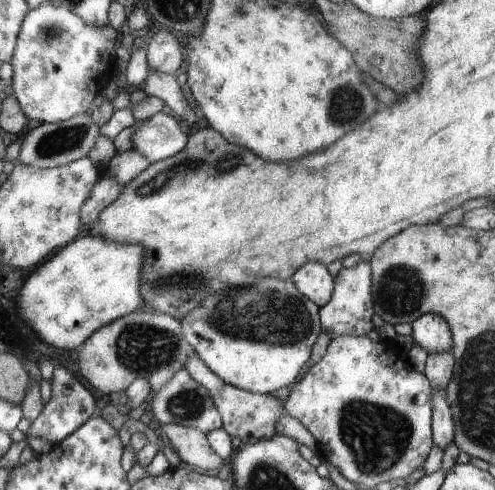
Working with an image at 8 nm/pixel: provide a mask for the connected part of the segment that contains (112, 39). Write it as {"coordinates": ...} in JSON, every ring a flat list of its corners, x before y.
{"coordinates":[[44,1,41,5,30,8,29,13,26,14,24,21,21,24,21,30,18,33,17,46,14,49,13,57,10,60,10,64,13,66,13,75,11,78,11,87,13,88,13,95,17,98,17,101,21,105,21,109,24,111,25,115,29,120,38,120,42,123,55,123,58,121,63,121,73,117,77,114,82,114,82,112,88,112,92,100,96,98,96,94,104,88,104,84,110,80,112,76,112,50,110,46,116,46,116,38,118,38,118,32,114,30,114,27,109,23,104,26,96,26,87,23,82,17,74,14,71,10,63,7,60,3,52,3]]}

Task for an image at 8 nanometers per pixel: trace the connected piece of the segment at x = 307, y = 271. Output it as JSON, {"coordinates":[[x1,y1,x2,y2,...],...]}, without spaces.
{"coordinates":[[308,262,306,266,302,266,302,270,298,270,298,274,294,274,292,280,301,293,320,308,333,297,332,288,335,288,335,282,332,282,332,276,325,264]]}

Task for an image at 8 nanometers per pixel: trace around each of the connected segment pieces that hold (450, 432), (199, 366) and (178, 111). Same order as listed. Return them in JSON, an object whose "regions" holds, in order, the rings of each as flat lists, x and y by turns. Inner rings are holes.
{"regions":[[[434,389,433,402,433,442,444,451,446,446,455,440,452,407,448,403,448,396,445,391]],[[192,354,187,361,185,369,212,394,217,409,224,418,222,428,233,438,241,438,242,444,251,443,261,438,275,435,276,421,284,414,284,403,275,396,262,393,249,393,248,391,226,384,217,374,206,366,206,363,196,354]],[[150,68,148,70,144,88,146,94,150,97,161,98,168,110,172,110,179,120,185,120,191,126,191,133,196,128,198,119,189,102,182,94,176,75,164,74]]]}

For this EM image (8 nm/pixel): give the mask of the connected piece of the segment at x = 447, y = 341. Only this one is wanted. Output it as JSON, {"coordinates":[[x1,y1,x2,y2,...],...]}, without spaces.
{"coordinates":[[424,313,412,324,413,340,430,353,448,353,453,348,453,333,449,322,439,314]]}

